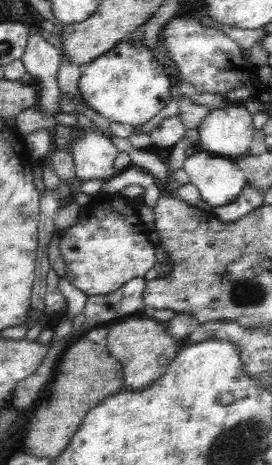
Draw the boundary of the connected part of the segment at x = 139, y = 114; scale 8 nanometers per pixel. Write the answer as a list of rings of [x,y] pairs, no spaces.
[[[128,37],[84,66],[78,89],[88,107],[101,117],[130,128],[146,125],[172,99],[166,68],[156,60],[152,50],[146,48],[142,41],[130,44]]]

